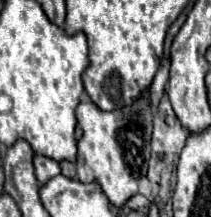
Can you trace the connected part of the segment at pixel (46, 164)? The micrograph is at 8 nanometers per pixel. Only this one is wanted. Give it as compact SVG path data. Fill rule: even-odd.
M34 155L34 169L36 169L36 177L38 181L44 185L50 177L56 177L60 173L60 165L44 155Z

